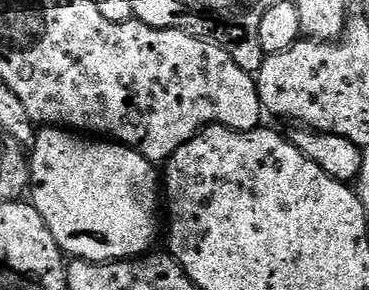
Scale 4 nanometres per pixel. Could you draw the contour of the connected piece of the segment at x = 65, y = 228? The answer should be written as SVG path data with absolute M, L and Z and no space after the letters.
M42 126L34 133L28 163L29 199L67 257L108 262L132 260L151 251L150 243L158 228L158 208L160 212L160 176L154 173L157 172L155 165L145 160L135 148L127 148L124 144L115 144L105 138L87 138L57 126Z

